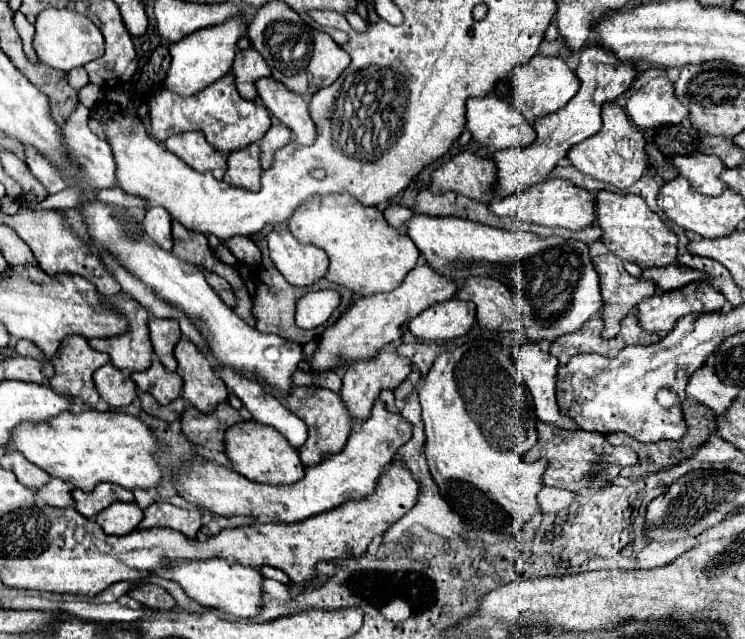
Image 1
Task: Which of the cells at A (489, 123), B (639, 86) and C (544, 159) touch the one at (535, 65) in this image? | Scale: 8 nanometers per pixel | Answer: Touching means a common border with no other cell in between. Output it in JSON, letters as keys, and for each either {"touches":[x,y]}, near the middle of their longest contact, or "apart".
{"A":{"touches":[518,111]},"B":"apart","C":{"touches":[566,103]}}

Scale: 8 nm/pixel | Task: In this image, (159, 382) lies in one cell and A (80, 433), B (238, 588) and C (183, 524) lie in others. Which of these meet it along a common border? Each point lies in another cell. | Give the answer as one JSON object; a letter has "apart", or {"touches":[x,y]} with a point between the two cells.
{"A":"apart","B":"apart","C":"apart"}

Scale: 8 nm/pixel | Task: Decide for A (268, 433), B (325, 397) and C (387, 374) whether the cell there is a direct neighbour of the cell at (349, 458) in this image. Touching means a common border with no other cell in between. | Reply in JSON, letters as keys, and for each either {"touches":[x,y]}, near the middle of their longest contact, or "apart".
{"A":{"touches":[264,483]},"B":{"touches":[335,452]},"C":{"touches":[370,412]}}

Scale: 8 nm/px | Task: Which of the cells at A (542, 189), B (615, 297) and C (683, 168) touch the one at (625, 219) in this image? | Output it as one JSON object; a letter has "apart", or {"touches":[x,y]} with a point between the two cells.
{"A":{"touches":[595,208]},"B":{"touches":[616,255]},"C":"apart"}

